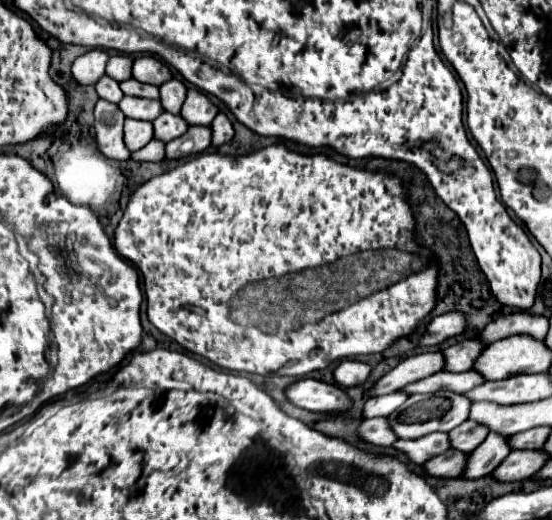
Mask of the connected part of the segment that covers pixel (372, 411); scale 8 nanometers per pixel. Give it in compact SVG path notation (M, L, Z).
M401 391L383 395L383 397L367 399L365 401L365 407L363 407L363 417L365 419L371 419L371 417L387 417L387 413L393 413L393 409L397 409L399 405L403 405L405 399L407 399L407 395L401 393Z

